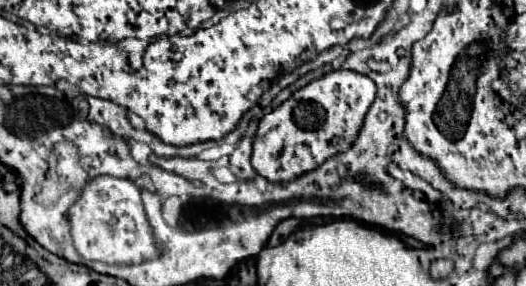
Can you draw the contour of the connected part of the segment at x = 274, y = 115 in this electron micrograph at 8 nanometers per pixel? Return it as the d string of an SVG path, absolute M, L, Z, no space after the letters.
M337 69L311 81L261 119L253 143L253 169L271 183L287 183L321 167L329 157L347 151L355 143L375 95L375 83L355 71Z

